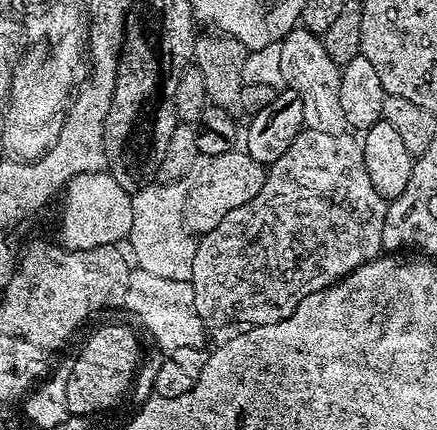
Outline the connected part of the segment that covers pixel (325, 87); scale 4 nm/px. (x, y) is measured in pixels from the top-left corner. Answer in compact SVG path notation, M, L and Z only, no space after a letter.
M295 27L281 40L280 68L284 73L286 85L300 95L304 111L305 128L312 131L328 131L328 135L347 132L344 107L340 107L340 79L342 71L334 62L322 37L305 27Z

